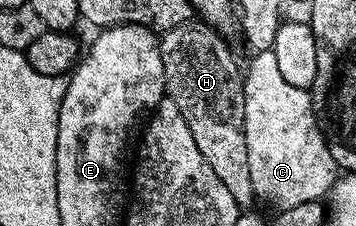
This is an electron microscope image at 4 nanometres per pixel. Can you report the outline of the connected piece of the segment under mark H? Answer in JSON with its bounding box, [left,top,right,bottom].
[160,19,255,207]

